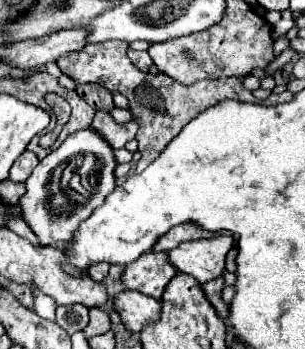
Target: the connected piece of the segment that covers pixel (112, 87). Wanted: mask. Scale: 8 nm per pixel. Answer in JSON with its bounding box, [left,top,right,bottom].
[58,41,260,173]

